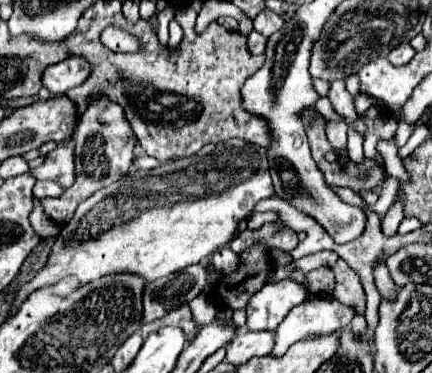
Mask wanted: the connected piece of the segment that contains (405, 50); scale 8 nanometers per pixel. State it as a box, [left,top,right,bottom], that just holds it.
[388,43,416,67]

